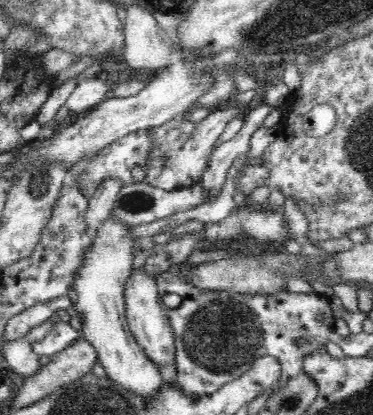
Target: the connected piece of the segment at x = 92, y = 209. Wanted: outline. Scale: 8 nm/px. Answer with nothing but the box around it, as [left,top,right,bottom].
[84,178,125,236]

